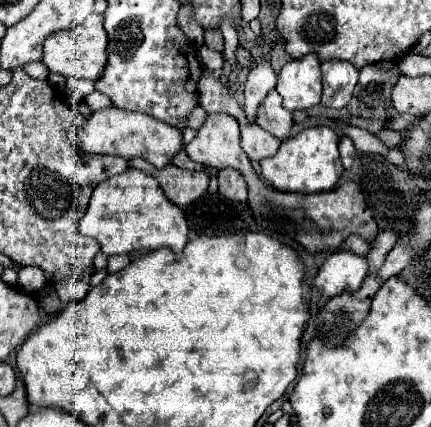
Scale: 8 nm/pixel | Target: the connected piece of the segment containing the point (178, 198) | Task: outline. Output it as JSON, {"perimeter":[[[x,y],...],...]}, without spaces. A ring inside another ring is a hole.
{"perimeter":[[[143,158],[131,160],[131,166],[139,168],[145,174],[161,176],[161,186],[163,186],[167,198],[181,208],[185,208],[187,204],[201,198],[209,186],[209,176],[205,172],[189,172],[189,170],[177,168],[173,164],[157,170],[153,164],[149,164]]]}

